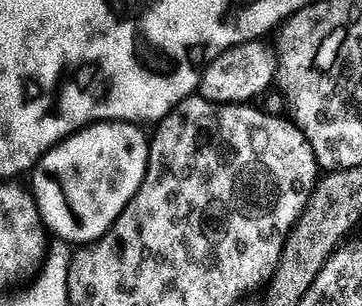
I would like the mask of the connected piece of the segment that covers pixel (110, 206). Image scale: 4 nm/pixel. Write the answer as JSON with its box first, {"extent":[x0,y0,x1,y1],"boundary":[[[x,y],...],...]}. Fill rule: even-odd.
{"extent":[32,122,150,244],"boundary":[[[96,122],[65,138],[38,161],[32,189],[53,237],[66,244],[89,244],[109,232],[146,175],[150,143],[142,130],[133,122]]]}

